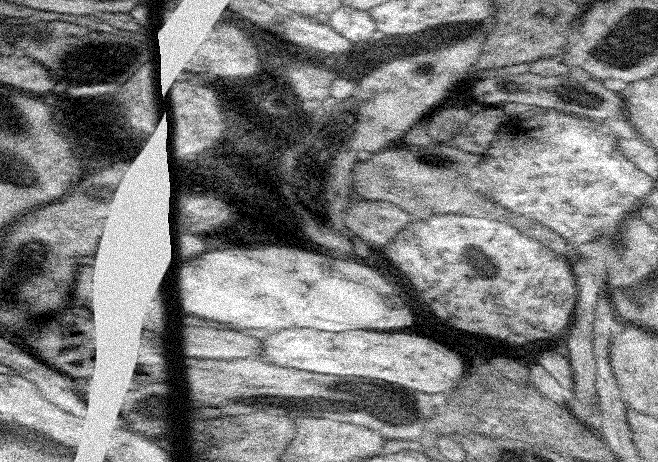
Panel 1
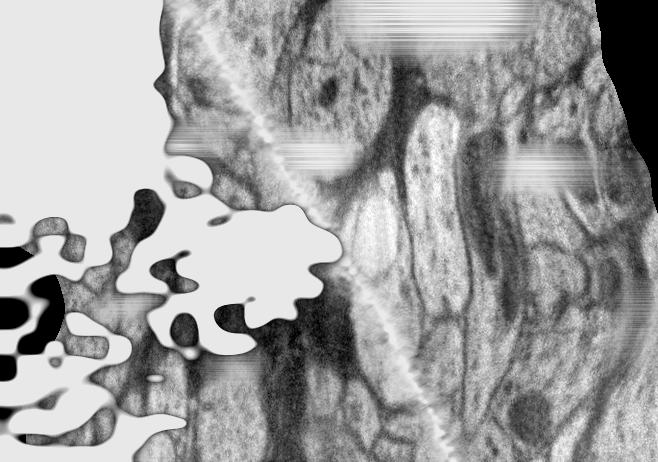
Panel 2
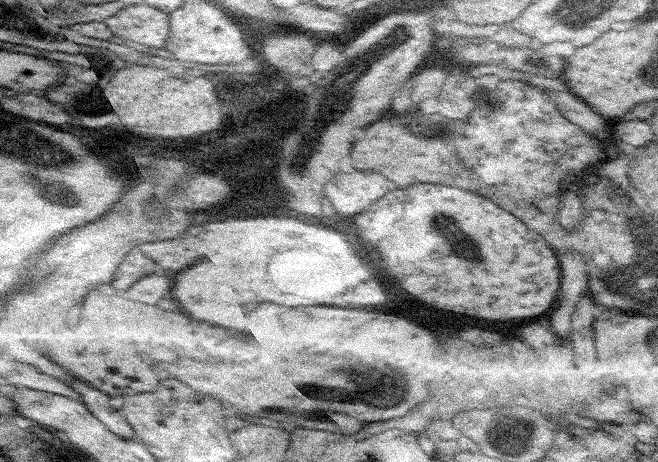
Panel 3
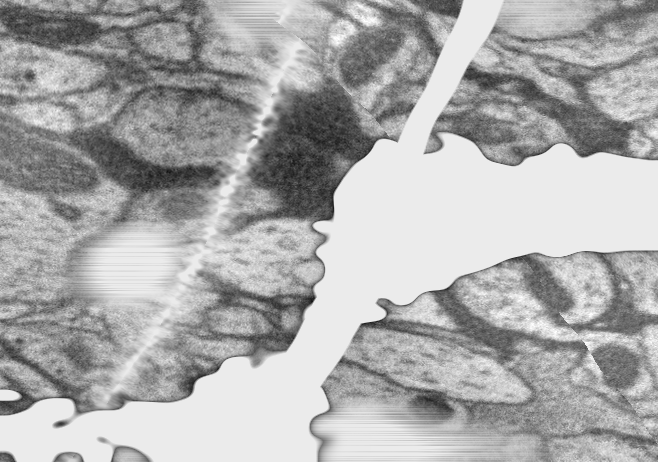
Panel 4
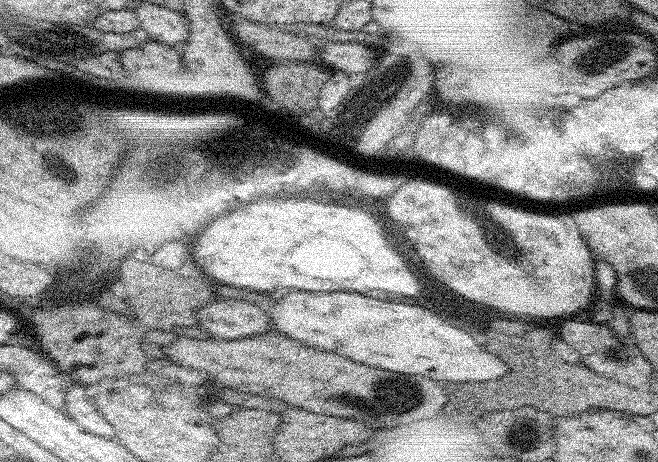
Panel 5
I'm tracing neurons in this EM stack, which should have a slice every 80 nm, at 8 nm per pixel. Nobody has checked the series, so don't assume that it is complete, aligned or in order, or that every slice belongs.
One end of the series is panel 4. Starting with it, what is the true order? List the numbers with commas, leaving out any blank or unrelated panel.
4, 5, 3, 1, 2

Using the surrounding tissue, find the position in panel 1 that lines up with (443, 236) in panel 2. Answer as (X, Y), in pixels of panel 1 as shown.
(330, 358)

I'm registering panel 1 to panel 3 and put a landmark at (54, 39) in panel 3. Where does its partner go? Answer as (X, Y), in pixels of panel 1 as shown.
(63, 1)

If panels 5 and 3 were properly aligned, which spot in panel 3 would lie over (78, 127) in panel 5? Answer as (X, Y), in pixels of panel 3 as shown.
(91, 166)

